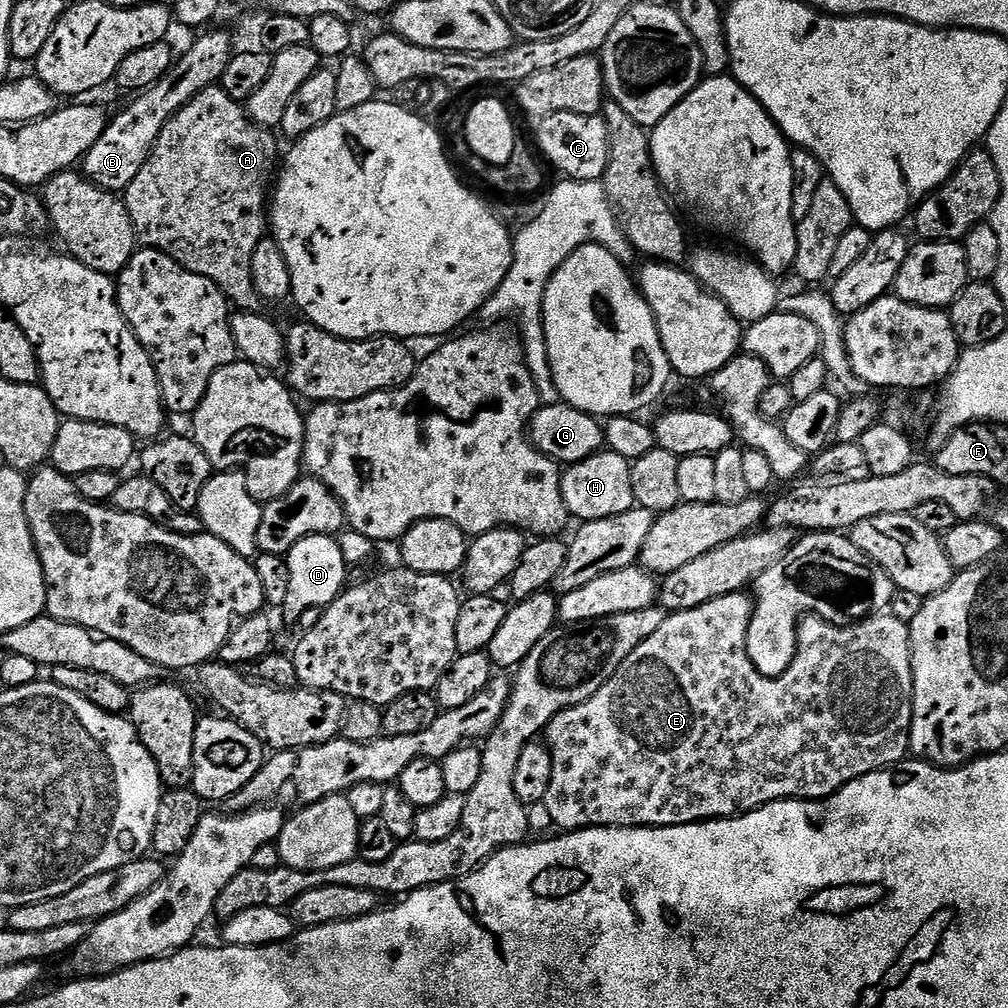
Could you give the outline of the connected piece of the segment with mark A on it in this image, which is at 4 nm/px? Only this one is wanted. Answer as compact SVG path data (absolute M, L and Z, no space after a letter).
M219 86L207 88L202 90L202 94L198 94L190 102L186 102L186 106L182 106L182 110L178 110L178 114L174 114L174 118L170 118L170 122L166 122L162 134L158 134L158 142L154 146L146 166L142 166L142 170L138 170L138 178L134 178L134 182L130 182L130 186L122 193L124 205L128 208L132 225L136 231L137 241L143 247L157 248L158 251L164 252L170 258L178 261L186 270L190 270L194 274L202 274L202 278L210 278L210 282L217 284L229 301L240 310L256 310L262 304L260 295L256 293L252 277L252 255L258 242L265 239L270 228L270 185L273 183L274 173L278 168L276 140L272 136L275 135L269 129L252 121L241 101L230 98L230 94L226 94Z

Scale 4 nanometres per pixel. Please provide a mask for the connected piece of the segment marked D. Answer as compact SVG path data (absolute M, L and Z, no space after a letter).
M307 536L302 538L287 554L288 560L288 589L284 592L284 612L292 619L292 622L299 621L302 614L311 608L323 609L333 604L340 597L346 585L349 583L349 564L343 560L342 550L336 536Z

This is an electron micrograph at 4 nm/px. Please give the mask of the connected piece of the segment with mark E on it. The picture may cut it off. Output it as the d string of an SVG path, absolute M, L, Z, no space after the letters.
M731 592L722 598L714 598L694 610L665 615L662 626L658 626L658 630L654 630L654 634L650 634L650 638L646 638L646 642L642 642L642 646L638 646L638 650L634 650L634 654L630 654L630 658L626 658L626 662L622 662L622 666L614 674L614 678L610 678L610 682L606 682L606 686L602 686L602 690L598 690L598 694L594 694L594 698L590 698L573 708L562 710L562 714L558 714L548 723L546 743L548 752L552 755L552 777L550 778L550 790L546 790L546 798L543 804L546 806L546 810L550 810L550 818L557 829L669 828L679 824L703 824L706 820L726 820L746 812L753 812L756 808L765 808L767 804L773 804L776 800L826 800L842 786L846 786L871 772L883 772L884 769L901 763L909 755L908 731L912 725L912 634L905 621L903 624L898 617L892 616L893 614L877 614L860 621L858 624L841 626L826 622L820 616L805 615L796 634L796 656L792 659L792 665L781 676L764 676L754 666L754 662L748 653L748 617L752 614L752 604L749 597L748 600L746 597L747 595L744 592Z

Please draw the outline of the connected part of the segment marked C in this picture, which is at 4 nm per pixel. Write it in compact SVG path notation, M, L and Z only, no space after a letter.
M558 112L541 119L538 126L540 129L536 132L536 140L540 143L539 155L549 165L552 163L561 172L561 177L570 180L603 181L608 165L608 131L603 115Z

